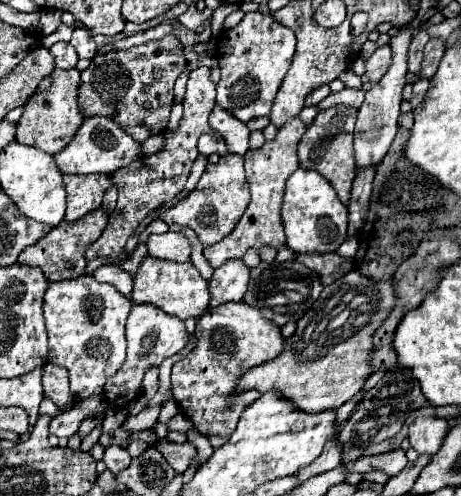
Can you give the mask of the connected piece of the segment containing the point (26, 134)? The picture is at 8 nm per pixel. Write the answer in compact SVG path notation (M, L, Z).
M72 68L72 70L54 70L50 78L52 78L50 90L36 92L28 100L26 110L24 110L24 114L18 122L16 140L26 144L26 146L34 146L34 148L40 148L44 152L50 152L50 154L58 154L60 150L64 150L68 146L68 142L76 136L78 128L84 122L84 116L80 114L80 108L78 108L80 70L76 70L76 68Z

